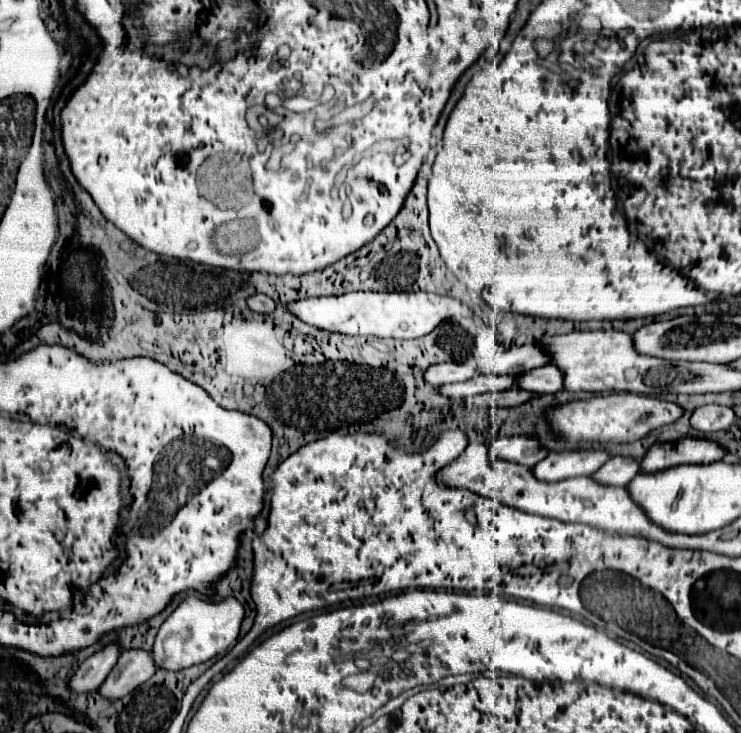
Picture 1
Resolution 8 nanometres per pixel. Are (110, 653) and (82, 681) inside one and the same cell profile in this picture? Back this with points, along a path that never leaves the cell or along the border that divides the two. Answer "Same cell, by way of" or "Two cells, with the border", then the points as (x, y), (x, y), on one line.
Same cell, by way of (100, 672)

